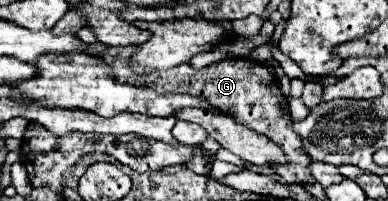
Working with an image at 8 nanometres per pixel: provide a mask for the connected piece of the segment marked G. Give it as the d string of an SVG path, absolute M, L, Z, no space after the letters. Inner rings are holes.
M116 46L116 48L106 48L100 54L100 60L104 60L110 68L112 68L112 76L118 82L126 82L132 86L150 86L154 88L158 94L192 94L192 96L200 96L206 98L210 102L210 106L222 110L224 114L228 114L230 118L234 118L234 122L238 122L240 126L256 132L256 134L264 134L268 140L272 140L274 144L278 144L282 148L282 152L286 154L286 164L272 164L274 174L278 174L286 184L306 184L312 182L314 178L310 178L310 174L306 174L306 166L312 162L308 158L308 154L302 150L302 140L298 138L298 134L292 130L292 118L288 112L288 100L280 90L278 78L274 74L270 74L270 70L258 62L252 62L248 58L228 58L216 64L210 64L202 70L194 70L190 64L178 64L166 72L152 72L148 76L136 76L130 70L130 54L136 50L136 46Z

